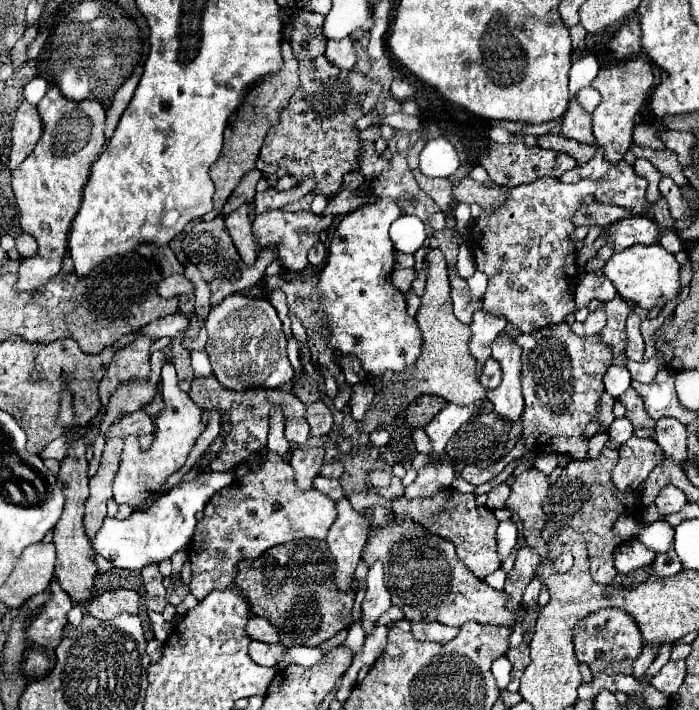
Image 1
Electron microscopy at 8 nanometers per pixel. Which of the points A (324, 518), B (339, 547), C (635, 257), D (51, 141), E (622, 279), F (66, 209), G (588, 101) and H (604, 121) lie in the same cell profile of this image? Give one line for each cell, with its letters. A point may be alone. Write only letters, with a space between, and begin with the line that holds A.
A
B
C E
D F
G
H

